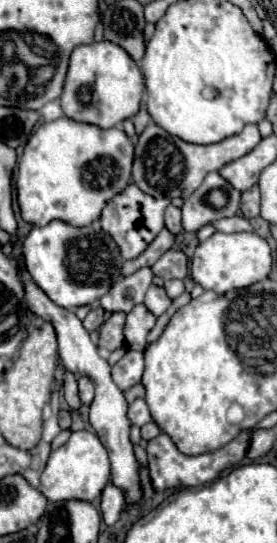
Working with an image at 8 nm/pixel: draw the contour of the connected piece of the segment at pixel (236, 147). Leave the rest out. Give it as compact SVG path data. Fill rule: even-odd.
M149 124L137 138L135 144L135 160L133 160L133 182L149 196L155 198L189 198L203 182L209 172L221 170L225 164L249 154L261 142L259 130L253 124L247 124L241 134L229 136L217 144L197 146L179 140L177 136L167 134L157 124Z

